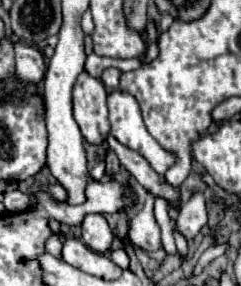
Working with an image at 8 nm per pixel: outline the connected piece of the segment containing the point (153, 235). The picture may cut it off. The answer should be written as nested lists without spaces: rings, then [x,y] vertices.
[[[148,194],[144,208],[130,220],[128,238],[136,246],[140,246],[146,252],[154,252],[162,246],[160,242],[160,226],[154,220],[154,196]]]

